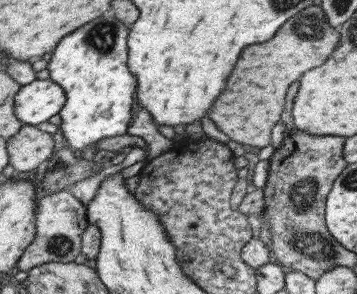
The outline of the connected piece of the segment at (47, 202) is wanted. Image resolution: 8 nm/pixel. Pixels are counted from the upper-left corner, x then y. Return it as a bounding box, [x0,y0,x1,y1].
[17,189,88,271]

